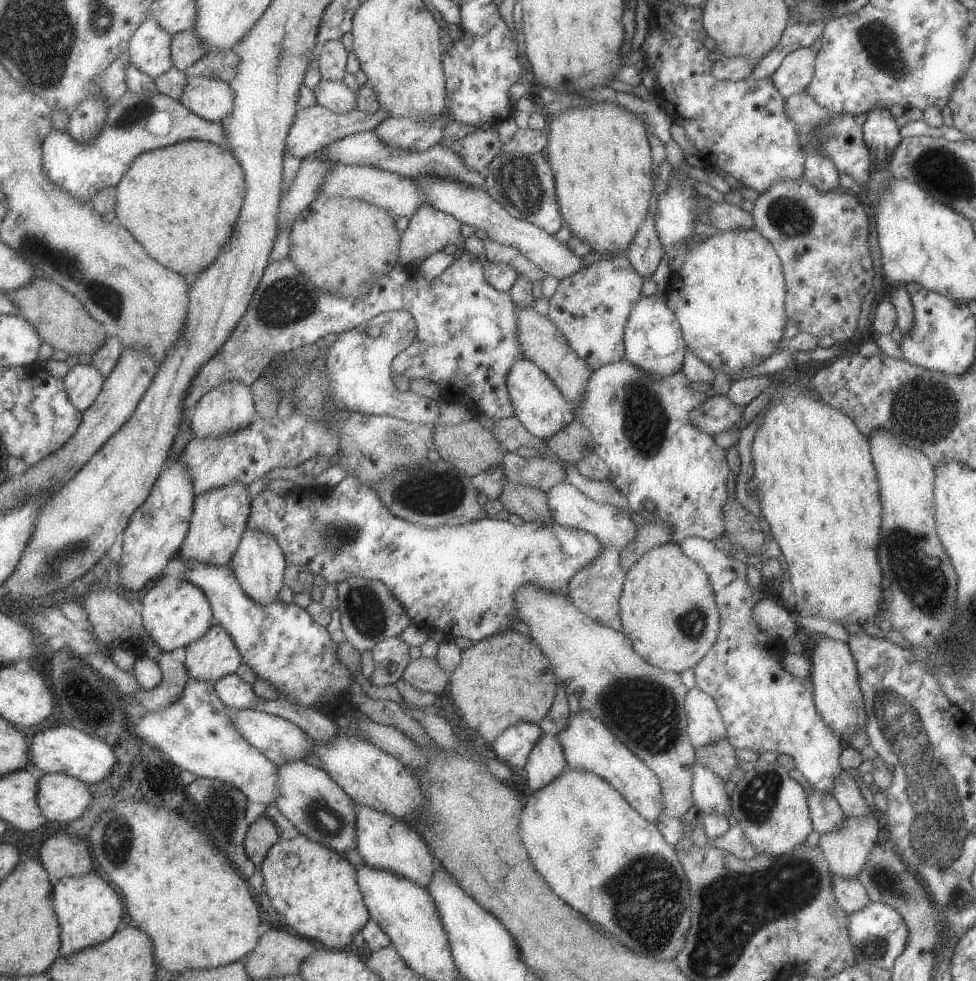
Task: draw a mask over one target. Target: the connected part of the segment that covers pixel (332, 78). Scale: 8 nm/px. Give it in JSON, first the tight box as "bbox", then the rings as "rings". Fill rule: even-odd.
{"bbox":[317,40,347,82],"rings":[[[329,40],[321,46],[317,52],[317,64],[319,64],[319,76],[325,82],[343,82],[345,66],[347,66],[347,54],[341,40]]]}

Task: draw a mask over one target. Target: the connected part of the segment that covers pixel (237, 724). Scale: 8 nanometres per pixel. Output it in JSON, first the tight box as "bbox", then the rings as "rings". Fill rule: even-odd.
{"bbox":[223,706,311,764],"rings":[[[225,706],[223,712],[227,714],[227,718],[231,720],[233,728],[251,744],[255,746],[259,752],[263,752],[265,758],[269,758],[273,764],[283,764],[285,760],[303,760],[305,754],[311,754],[311,740],[307,738],[307,734],[293,724],[291,720],[279,718],[279,716],[271,716],[259,710],[235,710]]]}

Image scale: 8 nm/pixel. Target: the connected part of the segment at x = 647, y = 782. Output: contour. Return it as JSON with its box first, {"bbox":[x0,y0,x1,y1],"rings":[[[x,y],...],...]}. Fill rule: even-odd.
{"bbox":[557,710,665,824],"rings":[[[581,710],[575,716],[571,714],[567,728],[557,734],[557,740],[561,742],[569,768],[587,770],[607,780],[643,820],[657,824],[659,816],[665,814],[665,802],[663,802],[659,776],[637,754],[633,754],[619,738],[615,738],[615,734],[591,712]]]}

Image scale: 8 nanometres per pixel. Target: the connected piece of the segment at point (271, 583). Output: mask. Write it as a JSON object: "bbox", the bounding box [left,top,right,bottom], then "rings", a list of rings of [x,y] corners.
{"bbox":[231,530,287,604],"rings":[[[245,530],[241,534],[241,542],[231,558],[231,570],[241,584],[241,590],[245,590],[247,598],[253,598],[253,602],[259,604],[271,604],[275,602],[275,596],[283,584],[283,574],[285,574],[287,560],[283,556],[283,550],[279,548],[277,540],[269,532],[259,532],[259,530]]]}

